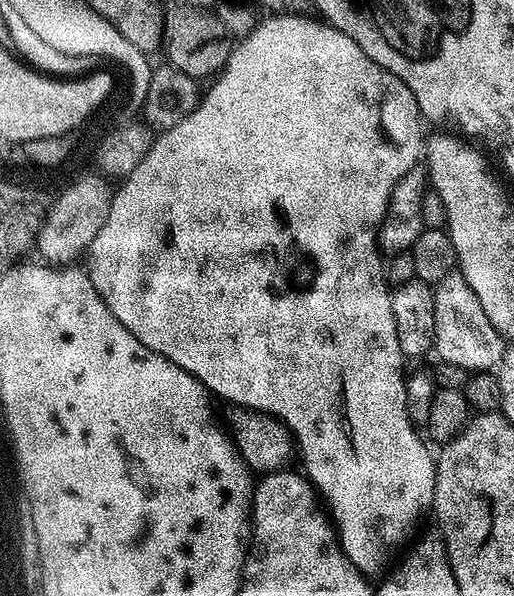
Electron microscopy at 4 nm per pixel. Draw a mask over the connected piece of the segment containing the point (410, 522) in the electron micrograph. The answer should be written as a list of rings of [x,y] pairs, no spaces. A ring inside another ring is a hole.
[[[269,16],[266,20],[264,17],[258,23],[257,28],[251,30],[251,34],[240,37],[239,43],[229,55],[228,62],[210,83],[214,84],[206,92],[204,89],[203,95],[197,101],[197,108],[191,110],[191,114],[187,114],[187,118],[183,118],[175,126],[171,126],[171,130],[160,133],[150,143],[149,152],[141,159],[139,166],[135,166],[135,170],[131,170],[131,174],[124,177],[118,184],[118,193],[111,201],[110,217],[107,218],[103,230],[99,230],[99,234],[93,239],[91,275],[95,290],[101,295],[103,302],[111,310],[111,314],[115,314],[115,318],[119,318],[119,322],[123,322],[123,326],[127,326],[127,330],[131,330],[131,334],[135,334],[135,338],[139,338],[139,342],[143,342],[143,346],[147,346],[147,350],[155,350],[155,354],[167,358],[167,362],[175,362],[175,366],[187,370],[187,374],[194,376],[214,397],[222,396],[223,399],[230,400],[228,403],[233,406],[252,408],[255,412],[265,412],[267,415],[275,417],[276,420],[280,420],[288,428],[290,437],[295,441],[295,448],[299,456],[301,452],[302,466],[300,465],[300,467],[309,483],[313,485],[316,495],[320,497],[327,509],[327,515],[336,531],[337,542],[341,545],[342,552],[354,566],[365,573],[366,577],[373,578],[373,575],[392,558],[393,551],[412,534],[417,519],[424,512],[428,513],[435,503],[433,495],[437,481],[437,461],[434,453],[432,451],[429,453],[428,446],[430,447],[430,445],[427,443],[426,437],[422,433],[422,437],[417,433],[417,428],[413,425],[414,417],[409,411],[407,371],[405,372],[407,358],[399,346],[399,334],[397,333],[395,310],[393,309],[393,293],[391,284],[385,281],[385,264],[381,261],[383,252],[378,245],[378,229],[384,223],[389,212],[389,201],[396,184],[422,159],[421,124],[423,125],[423,117],[415,102],[415,94],[411,94],[411,90],[407,90],[407,86],[403,82],[399,82],[399,78],[395,78],[395,74],[383,70],[371,58],[367,58],[367,54],[363,54],[363,50],[359,50],[357,43],[351,38],[347,38],[347,34],[343,34],[328,22],[317,20],[308,20],[305,16]]]

